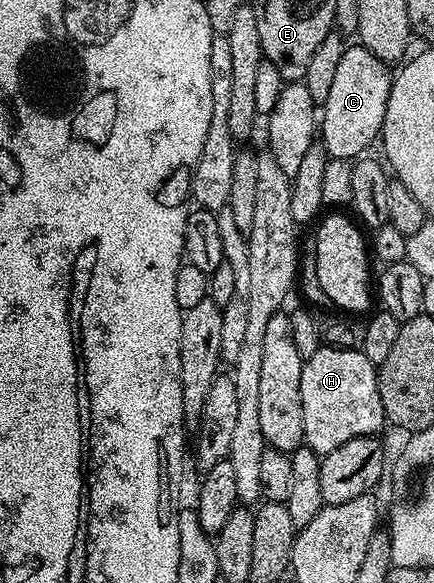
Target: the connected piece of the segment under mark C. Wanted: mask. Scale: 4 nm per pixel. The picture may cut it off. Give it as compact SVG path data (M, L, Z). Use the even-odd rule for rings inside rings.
M359 45L345 46L334 82L330 84L330 97L322 104L322 118L318 123L322 146L331 158L355 161L367 152L364 150L375 139L377 142L381 138L393 78L393 68L374 57L374 53Z

